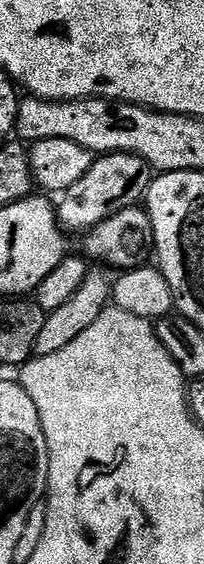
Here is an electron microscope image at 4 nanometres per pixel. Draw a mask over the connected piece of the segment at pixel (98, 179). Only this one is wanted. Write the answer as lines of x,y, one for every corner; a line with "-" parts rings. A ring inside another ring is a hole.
109,153
96,156
92,160
91,169
85,171
85,175
77,179
73,187
69,187
61,194
60,201
63,202
58,202
57,205
60,226
72,234
73,232
82,234
105,223
113,215
138,206
147,196
147,186
152,173
151,166
135,153

